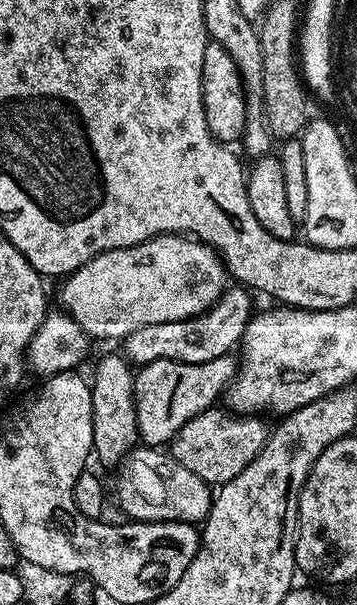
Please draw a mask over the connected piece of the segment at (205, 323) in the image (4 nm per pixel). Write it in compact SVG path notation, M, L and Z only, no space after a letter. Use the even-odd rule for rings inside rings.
M231 286L219 297L219 301L212 308L207 308L188 320L141 326L122 341L122 355L135 366L158 360L176 360L186 364L196 364L228 355L232 351L231 347L234 344L236 347L242 341L247 323L251 321L253 315L251 296L252 293L246 288Z

